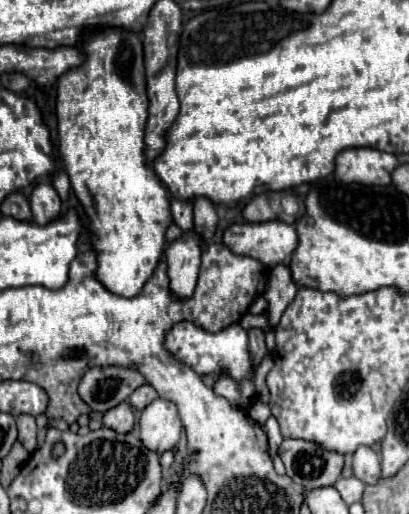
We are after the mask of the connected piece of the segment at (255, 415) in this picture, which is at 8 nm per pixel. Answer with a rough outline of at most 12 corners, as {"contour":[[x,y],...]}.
{"contour":[[255,402],[249,410],[249,416],[257,424],[271,416],[269,406],[263,402]]}

